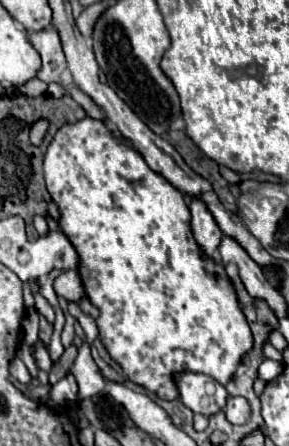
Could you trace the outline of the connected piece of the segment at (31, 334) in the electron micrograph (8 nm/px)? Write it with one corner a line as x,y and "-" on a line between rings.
27,308
27,316
23,320
23,340
31,346
37,342
37,332
39,332
39,318
35,308

